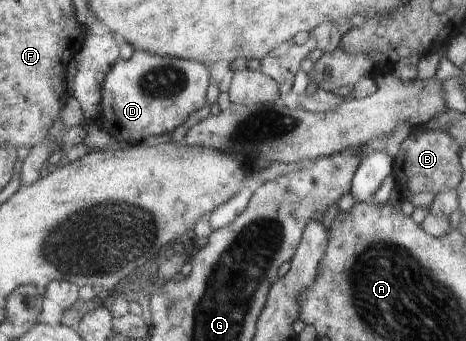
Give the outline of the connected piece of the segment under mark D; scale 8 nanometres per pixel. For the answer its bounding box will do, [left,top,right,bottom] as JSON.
[96,48,210,146]

